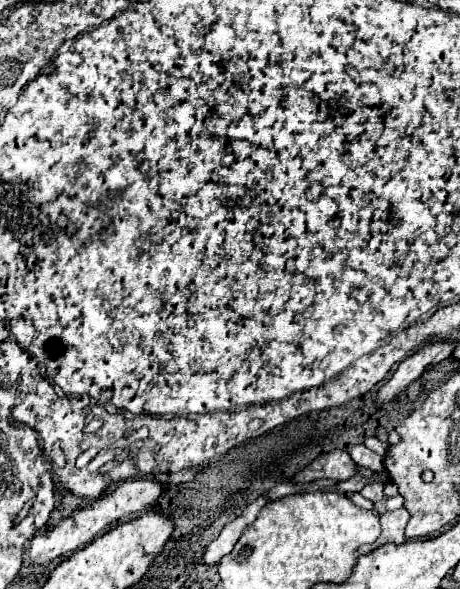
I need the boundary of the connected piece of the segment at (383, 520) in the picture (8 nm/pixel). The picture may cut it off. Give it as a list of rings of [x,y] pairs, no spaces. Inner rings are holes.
[[[398,508],[394,512],[384,512],[380,516],[380,524],[382,524],[382,532],[378,536],[378,540],[374,544],[366,544],[366,546],[360,546],[358,548],[358,554],[368,554],[388,542],[392,544],[402,544],[406,538],[404,538],[404,528],[408,524],[410,516],[408,516],[408,510],[406,508]]]

